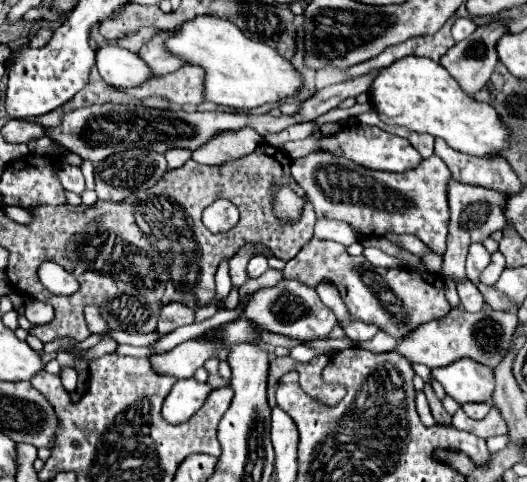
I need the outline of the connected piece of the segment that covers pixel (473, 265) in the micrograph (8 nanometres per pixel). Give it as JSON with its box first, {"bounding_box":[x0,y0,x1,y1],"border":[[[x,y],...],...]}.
{"bounding_box":[466,242,490,280],"border":[[[472,242],[470,244],[470,252],[468,252],[468,260],[466,260],[466,272],[470,280],[478,280],[480,272],[490,264],[490,254],[488,250],[482,246],[482,242]]]}

